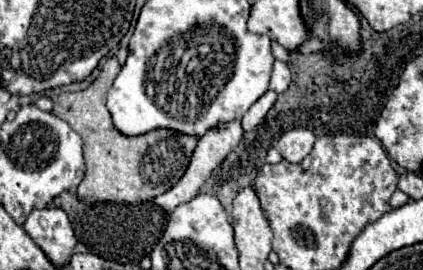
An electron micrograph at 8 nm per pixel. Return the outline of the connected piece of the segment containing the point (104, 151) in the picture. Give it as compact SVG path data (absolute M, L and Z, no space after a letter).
M112 56L102 64L98 78L86 90L62 92L54 100L52 112L68 122L84 140L86 174L78 186L78 198L84 202L144 202L168 192L184 176L198 142L198 136L188 136L168 128L158 128L140 136L118 132L106 108L106 94L118 76L118 68L120 62Z

